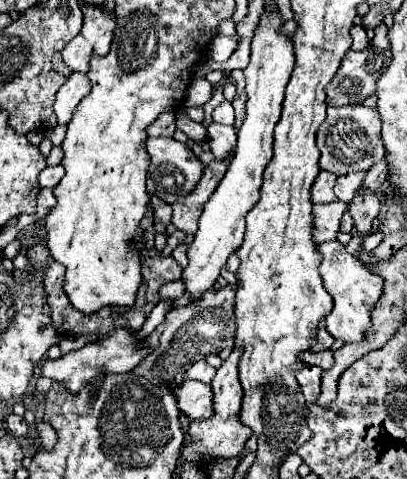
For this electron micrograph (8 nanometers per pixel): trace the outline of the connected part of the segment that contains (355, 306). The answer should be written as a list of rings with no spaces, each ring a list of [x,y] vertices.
[[[339,240],[323,242],[317,246],[317,250],[323,254],[321,262],[323,284],[335,300],[335,308],[325,318],[325,328],[335,340],[359,342],[363,340],[365,330],[371,326],[371,310],[377,304],[379,296],[383,294],[383,278],[369,272],[353,254],[345,250],[345,246]]]

